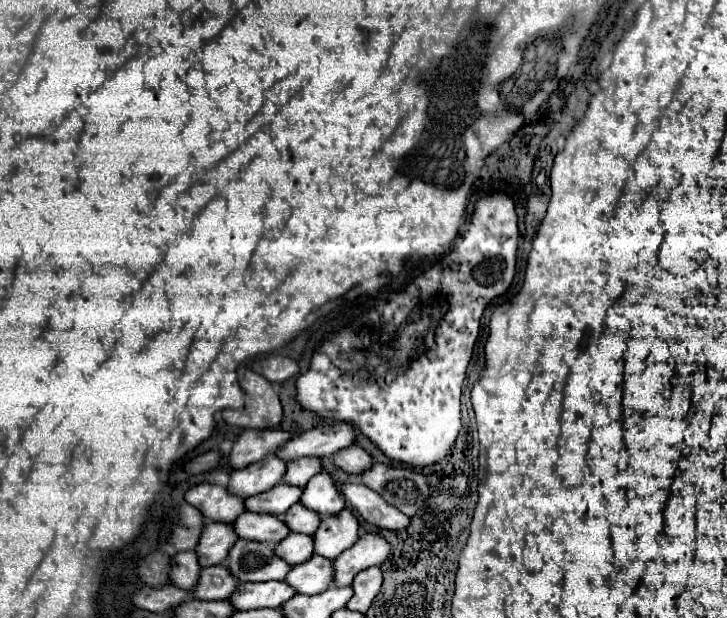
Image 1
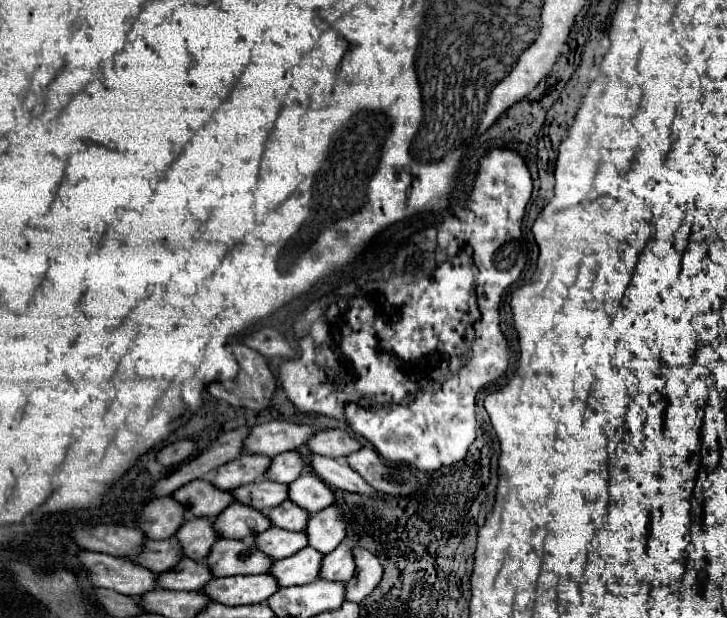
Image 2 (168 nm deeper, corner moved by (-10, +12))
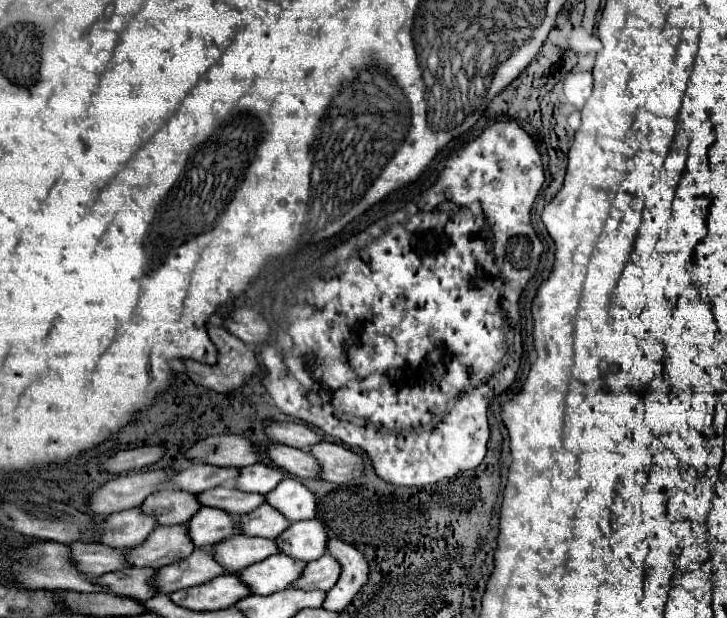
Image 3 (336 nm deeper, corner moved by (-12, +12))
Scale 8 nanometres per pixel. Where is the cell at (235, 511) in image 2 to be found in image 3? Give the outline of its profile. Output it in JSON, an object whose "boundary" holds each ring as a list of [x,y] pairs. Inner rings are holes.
{"boundary":[[[212,508],[200,510],[200,514],[196,514],[196,518],[188,522],[188,532],[196,548],[216,546],[224,538],[242,534],[240,524],[232,514],[224,510],[212,510]]]}

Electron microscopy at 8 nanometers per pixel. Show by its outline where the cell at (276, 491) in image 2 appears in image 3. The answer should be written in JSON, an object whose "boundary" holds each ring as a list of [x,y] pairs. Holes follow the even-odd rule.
{"boundary":[[[212,488],[200,494],[200,502],[204,502],[204,506],[212,506],[212,508],[222,508],[234,516],[244,516],[252,510],[256,510],[256,506],[266,502],[264,494],[254,494],[254,492],[242,492],[238,488]]]}

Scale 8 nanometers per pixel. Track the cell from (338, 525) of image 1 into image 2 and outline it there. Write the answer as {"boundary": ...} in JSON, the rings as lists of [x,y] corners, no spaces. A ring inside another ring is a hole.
{"boundary":[[[328,506],[326,510],[320,510],[318,514],[312,514],[308,518],[304,532],[308,536],[308,546],[322,554],[328,554],[346,536],[344,512],[338,506]]]}

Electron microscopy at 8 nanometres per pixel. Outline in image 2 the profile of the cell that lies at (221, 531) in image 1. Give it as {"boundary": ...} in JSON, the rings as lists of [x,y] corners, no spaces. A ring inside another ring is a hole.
{"boundary":[[[188,518],[178,528],[176,540],[182,546],[182,556],[198,562],[208,556],[212,544],[218,540],[218,534],[212,530],[210,518]]]}

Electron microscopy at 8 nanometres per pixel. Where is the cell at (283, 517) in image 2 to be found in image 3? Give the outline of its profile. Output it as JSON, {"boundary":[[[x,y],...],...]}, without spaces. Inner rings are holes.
{"boundary":[[[262,504],[252,514],[240,516],[238,522],[244,534],[264,538],[278,538],[278,534],[282,534],[290,526],[290,520],[270,504]]]}

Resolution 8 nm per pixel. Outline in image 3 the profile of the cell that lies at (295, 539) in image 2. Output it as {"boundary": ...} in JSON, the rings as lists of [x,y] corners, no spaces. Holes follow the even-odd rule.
{"boundary":[[[240,534],[236,538],[228,538],[216,544],[214,552],[228,572],[238,572],[256,562],[262,562],[268,556],[280,554],[282,550],[276,546],[276,540],[272,538]]]}

